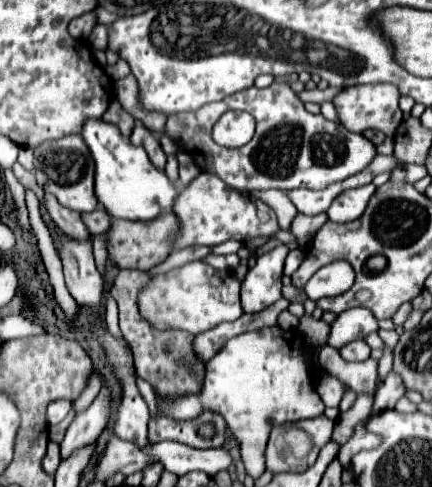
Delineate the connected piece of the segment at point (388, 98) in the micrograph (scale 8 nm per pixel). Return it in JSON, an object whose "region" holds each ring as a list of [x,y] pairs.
{"region":[[[376,83],[376,85],[352,85],[342,89],[334,97],[334,105],[340,117],[340,123],[354,133],[362,133],[366,129],[378,129],[386,135],[392,135],[402,123],[402,111],[398,107],[400,91],[392,83]]]}

